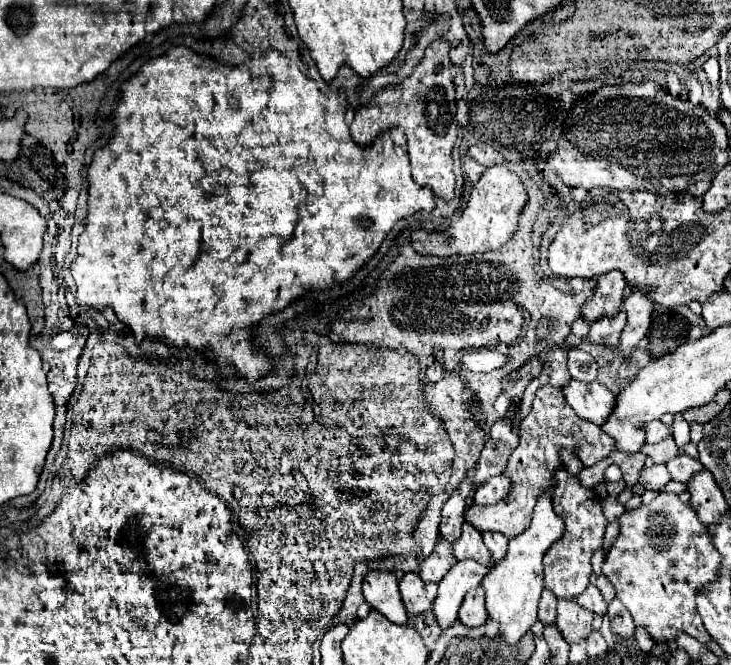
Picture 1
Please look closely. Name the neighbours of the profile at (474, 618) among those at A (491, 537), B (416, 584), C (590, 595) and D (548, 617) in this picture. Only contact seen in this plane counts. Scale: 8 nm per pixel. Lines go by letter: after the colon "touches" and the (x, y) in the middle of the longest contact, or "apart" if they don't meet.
A: apart
B: apart
C: apart
D: apart

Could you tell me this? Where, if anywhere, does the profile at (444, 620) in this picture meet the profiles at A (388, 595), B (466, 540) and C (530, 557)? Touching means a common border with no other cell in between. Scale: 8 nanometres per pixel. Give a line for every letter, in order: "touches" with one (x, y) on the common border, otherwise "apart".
A: apart
B: touches (483, 565)
C: touches (484, 577)

